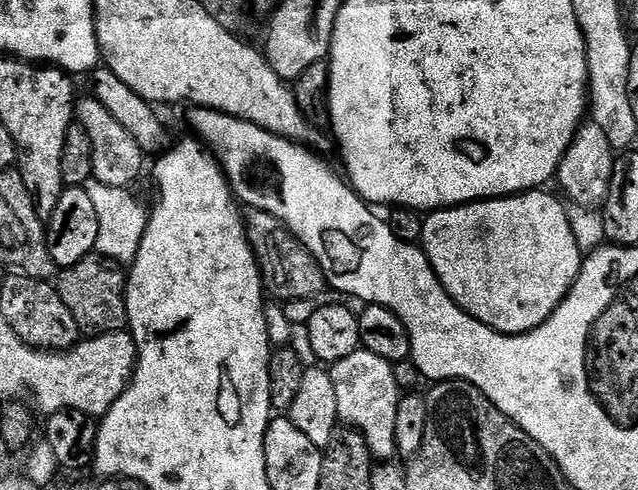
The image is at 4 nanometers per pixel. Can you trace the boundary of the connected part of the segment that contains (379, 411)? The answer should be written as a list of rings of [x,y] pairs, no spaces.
[[[359,350],[328,369],[331,382],[335,382],[340,423],[363,434],[369,453],[377,462],[389,462],[397,456],[395,414],[399,414],[403,389],[395,380],[393,367],[389,361],[379,358],[379,354]]]

